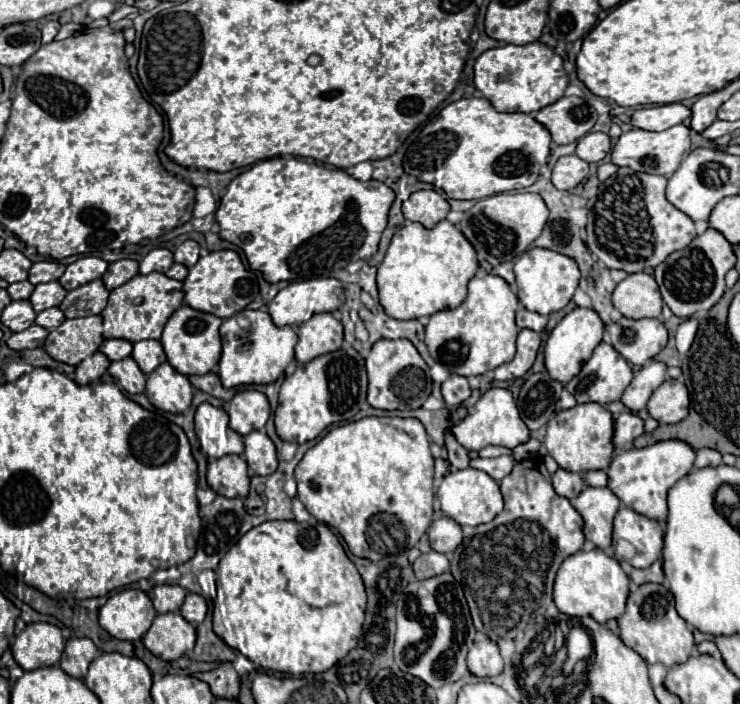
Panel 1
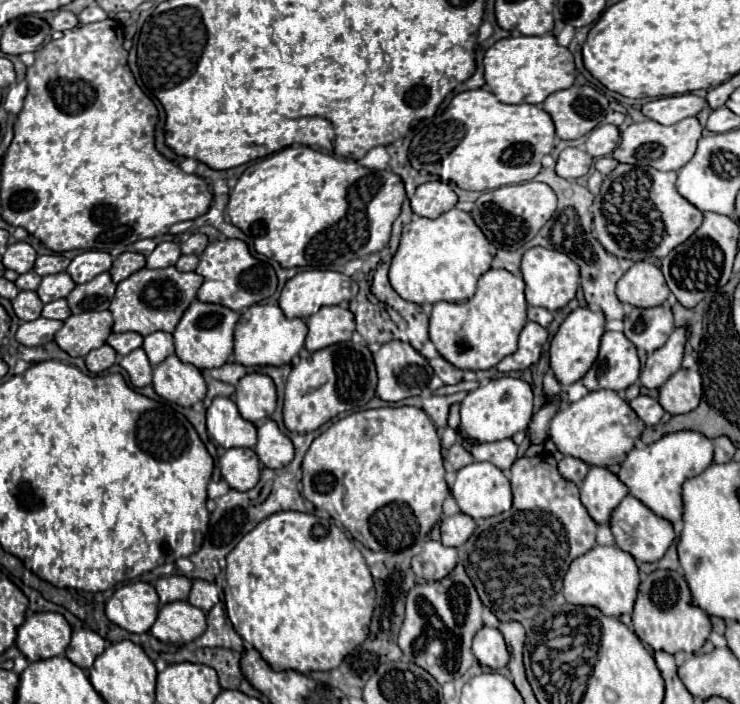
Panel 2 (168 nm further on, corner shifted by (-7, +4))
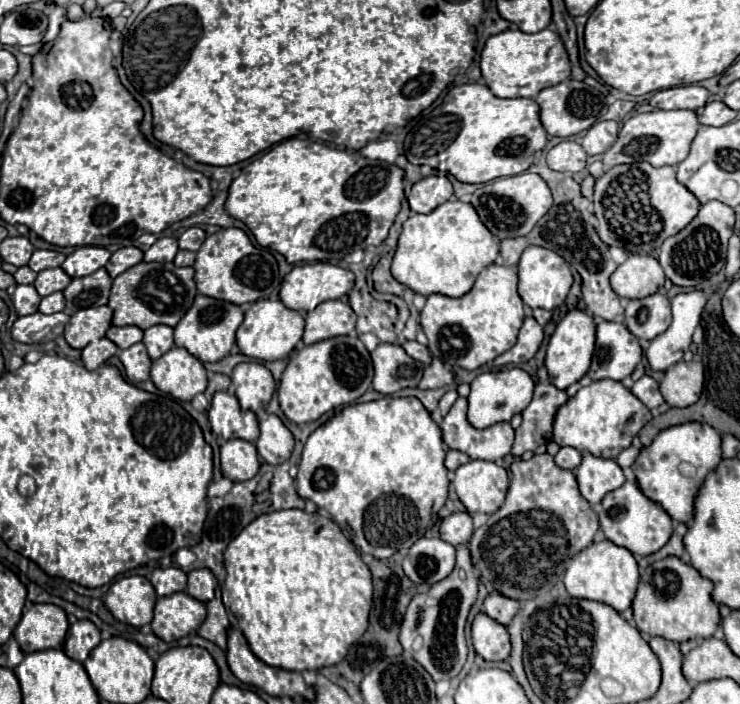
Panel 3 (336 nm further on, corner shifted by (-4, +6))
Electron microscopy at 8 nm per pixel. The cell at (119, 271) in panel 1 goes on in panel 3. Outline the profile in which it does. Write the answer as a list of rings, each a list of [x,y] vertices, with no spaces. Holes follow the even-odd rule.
[[[127,246],[127,248],[119,248],[107,262],[107,272],[111,278],[117,278],[121,272],[129,270],[131,266],[139,264],[143,260],[143,252],[137,246]]]

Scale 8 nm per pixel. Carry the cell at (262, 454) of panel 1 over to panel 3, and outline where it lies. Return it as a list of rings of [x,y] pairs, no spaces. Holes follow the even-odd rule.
[[[269,414],[263,422],[259,422],[259,428],[261,434],[255,442],[259,456],[267,464],[287,462],[293,452],[293,434],[289,428],[275,414]]]

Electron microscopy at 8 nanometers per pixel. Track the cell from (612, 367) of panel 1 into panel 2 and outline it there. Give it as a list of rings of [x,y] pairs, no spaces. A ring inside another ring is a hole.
[[[606,332],[600,342],[600,354],[598,354],[596,362],[592,364],[592,368],[586,372],[586,376],[582,378],[582,384],[590,392],[604,390],[604,388],[614,390],[614,392],[622,392],[628,386],[638,382],[638,374],[640,374],[640,360],[636,354],[636,346],[622,332]]]

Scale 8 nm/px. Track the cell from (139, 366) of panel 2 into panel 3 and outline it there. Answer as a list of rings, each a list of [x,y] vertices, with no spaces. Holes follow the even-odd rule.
[[[137,342],[137,344],[133,344],[131,348],[121,350],[119,358],[121,358],[123,366],[125,366],[125,374],[127,374],[129,382],[137,384],[137,382],[149,380],[151,358],[149,358],[149,354],[147,354],[143,342]]]

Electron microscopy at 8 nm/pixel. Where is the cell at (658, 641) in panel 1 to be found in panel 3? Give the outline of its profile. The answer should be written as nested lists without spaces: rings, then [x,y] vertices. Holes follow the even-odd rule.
[[[667,556],[659,562],[653,562],[641,576],[637,596],[631,606],[637,628],[649,636],[661,636],[673,642],[709,638],[721,622],[719,606],[713,602],[711,592],[713,582],[703,578],[691,564],[685,564],[681,558]]]

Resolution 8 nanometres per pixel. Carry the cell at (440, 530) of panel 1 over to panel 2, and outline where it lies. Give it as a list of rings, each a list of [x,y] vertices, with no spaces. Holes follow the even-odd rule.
[[[462,512],[456,516],[446,516],[446,518],[442,518],[440,532],[442,532],[444,546],[458,548],[464,544],[464,540],[468,540],[468,536],[472,536],[474,520]]]

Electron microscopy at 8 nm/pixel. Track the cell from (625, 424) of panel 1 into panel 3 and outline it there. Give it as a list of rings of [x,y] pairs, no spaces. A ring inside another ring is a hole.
[[[647,374],[633,384],[631,392],[633,392],[649,410],[655,410],[659,404],[665,402],[663,396],[661,396],[661,392],[659,392],[659,384],[657,384],[651,376],[647,376]]]

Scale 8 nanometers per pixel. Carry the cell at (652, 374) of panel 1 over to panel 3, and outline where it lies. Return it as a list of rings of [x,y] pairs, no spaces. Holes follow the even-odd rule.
[[[703,290],[679,292],[673,300],[673,322],[671,326],[651,340],[645,356],[651,370],[667,370],[671,364],[683,360],[683,352],[691,344],[693,330],[701,322],[707,296]]]

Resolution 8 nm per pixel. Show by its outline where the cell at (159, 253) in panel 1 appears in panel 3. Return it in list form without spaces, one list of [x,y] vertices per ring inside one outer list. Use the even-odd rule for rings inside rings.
[[[159,238],[147,252],[145,262],[171,262],[177,254],[177,238]]]

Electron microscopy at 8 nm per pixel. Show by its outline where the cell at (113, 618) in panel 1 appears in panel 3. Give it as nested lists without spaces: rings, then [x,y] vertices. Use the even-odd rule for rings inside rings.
[[[125,576],[111,584],[105,594],[105,606],[111,614],[135,628],[141,628],[153,620],[155,590],[143,576]]]

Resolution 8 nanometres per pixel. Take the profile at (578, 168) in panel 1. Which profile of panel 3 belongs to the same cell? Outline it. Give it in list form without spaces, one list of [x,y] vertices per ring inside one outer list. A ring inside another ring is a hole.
[[[561,140],[547,152],[547,164],[551,170],[557,172],[579,172],[585,168],[587,154],[579,142]]]

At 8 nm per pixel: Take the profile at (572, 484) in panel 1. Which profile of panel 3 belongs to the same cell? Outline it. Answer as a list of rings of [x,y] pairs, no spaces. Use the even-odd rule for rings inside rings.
[[[563,446],[557,454],[555,454],[555,462],[557,466],[561,468],[567,468],[567,470],[575,470],[579,464],[581,464],[581,452],[571,448],[571,446]]]

